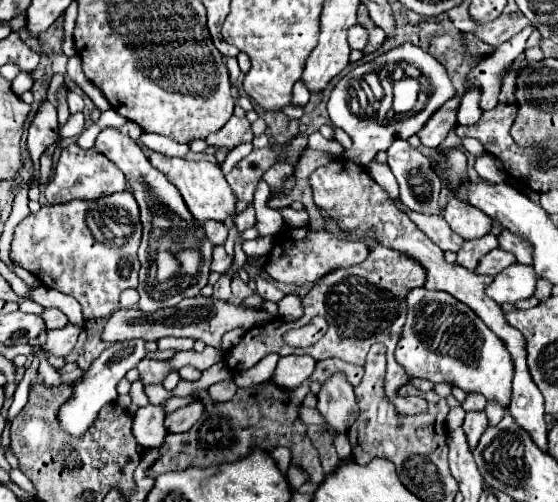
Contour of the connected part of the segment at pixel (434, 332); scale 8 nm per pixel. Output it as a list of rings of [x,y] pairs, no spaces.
[[[412,288],[406,294],[406,324],[402,326],[400,340],[394,350],[396,362],[404,366],[408,376],[426,378],[430,382],[446,382],[462,388],[464,392],[480,392],[486,398],[496,398],[500,404],[508,406],[510,382],[512,382],[512,358],[504,348],[504,342],[474,314],[472,308],[456,300],[448,292]]]

